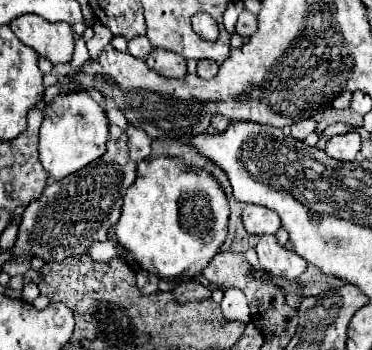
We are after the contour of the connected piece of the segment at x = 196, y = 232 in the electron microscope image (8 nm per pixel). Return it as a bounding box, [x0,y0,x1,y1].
[115,158,227,282]

